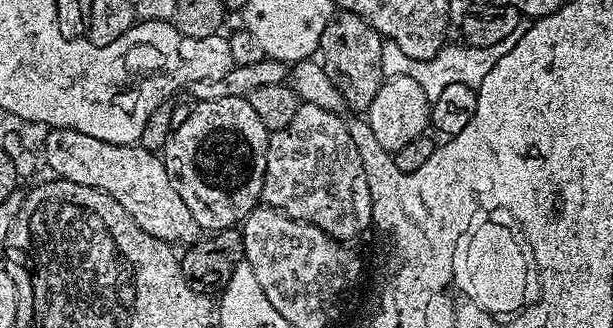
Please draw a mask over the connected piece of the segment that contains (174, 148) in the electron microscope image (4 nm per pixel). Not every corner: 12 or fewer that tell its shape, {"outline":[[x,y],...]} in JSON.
{"outline":[[245,97],[198,100],[161,152],[204,232],[260,206],[270,134]]}

